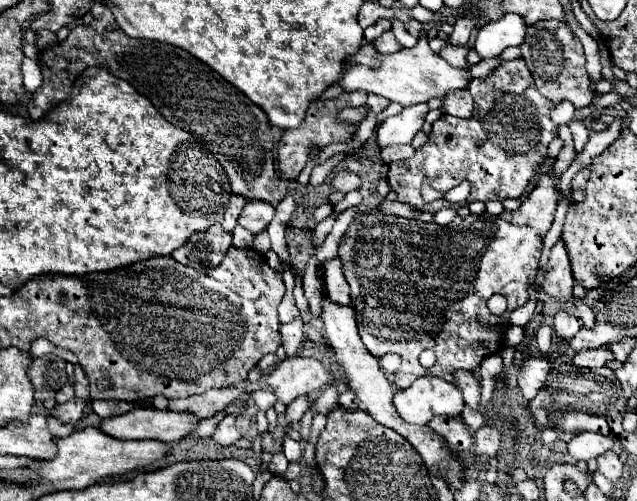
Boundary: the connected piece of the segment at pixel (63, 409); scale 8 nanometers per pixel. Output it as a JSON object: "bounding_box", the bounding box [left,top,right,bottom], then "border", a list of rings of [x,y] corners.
{"bounding_box":[50,398,88,426],"border":[[[72,398],[72,400],[60,404],[56,410],[52,410],[50,416],[58,418],[62,424],[72,424],[72,426],[76,426],[76,424],[82,420],[82,414],[84,414],[86,406],[88,406],[86,400]]]}

